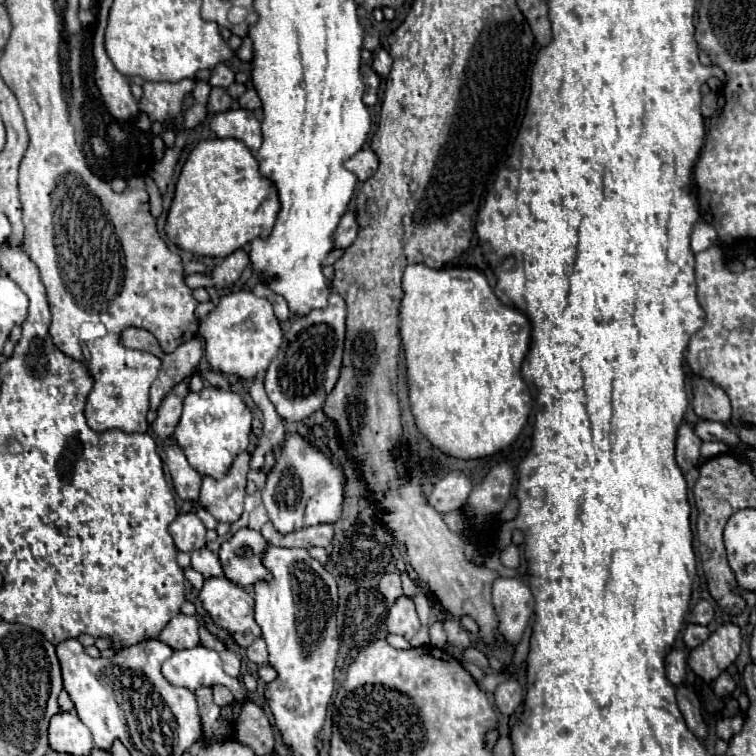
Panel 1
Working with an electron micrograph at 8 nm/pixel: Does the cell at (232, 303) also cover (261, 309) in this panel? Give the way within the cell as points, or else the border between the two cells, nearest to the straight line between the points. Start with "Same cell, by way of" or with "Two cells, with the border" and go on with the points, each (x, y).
Same cell, by way of (234, 299)

